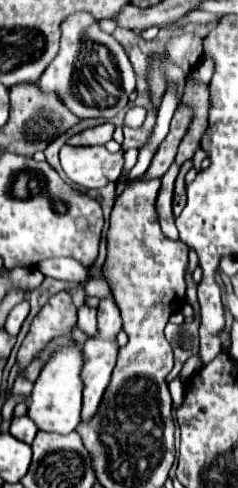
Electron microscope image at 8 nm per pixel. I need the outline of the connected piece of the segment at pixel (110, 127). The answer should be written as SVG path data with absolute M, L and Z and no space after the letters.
M106 122L102 126L88 128L76 136L72 136L68 140L68 144L70 146L98 146L98 144L106 144L108 140L112 140L112 134L114 134L114 124Z

